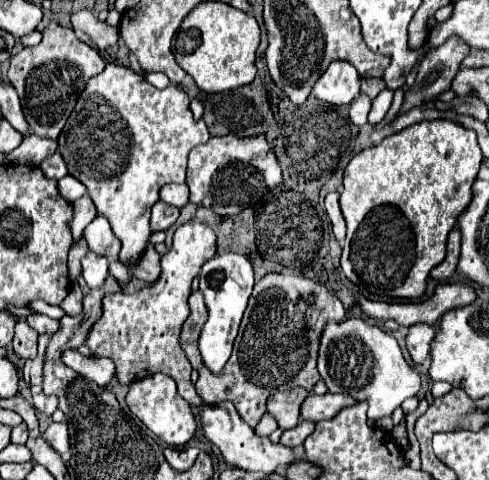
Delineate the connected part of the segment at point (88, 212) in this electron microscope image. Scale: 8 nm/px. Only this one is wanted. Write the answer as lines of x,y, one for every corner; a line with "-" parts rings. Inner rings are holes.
84,194
82,198
78,198
72,206
74,206
74,218
70,220
70,230
72,230
74,242
78,242
82,238
84,228
96,218
98,212
94,208
94,202
88,198
88,194

